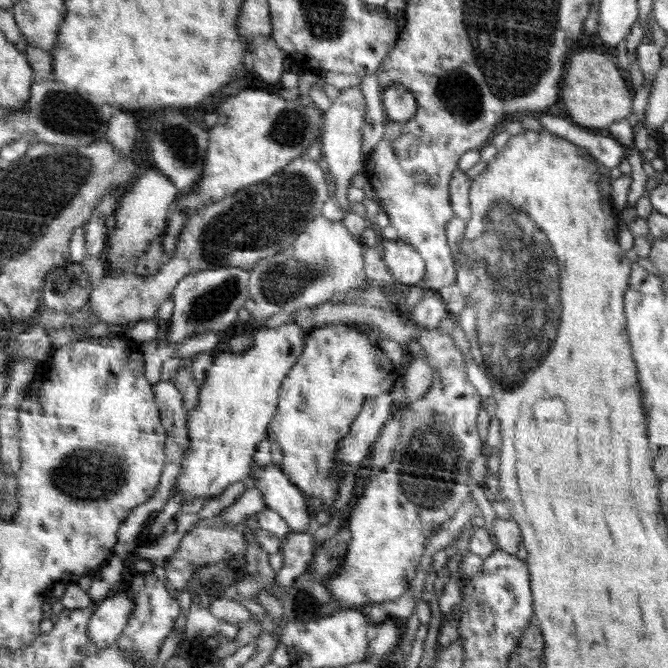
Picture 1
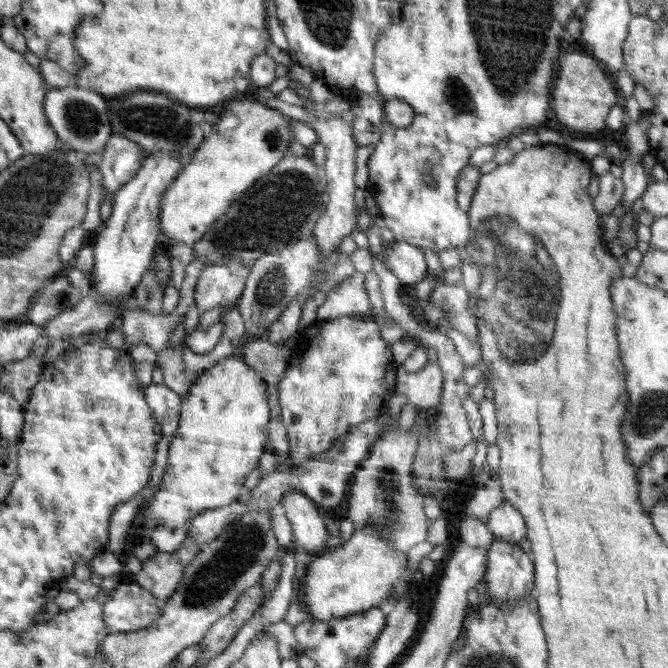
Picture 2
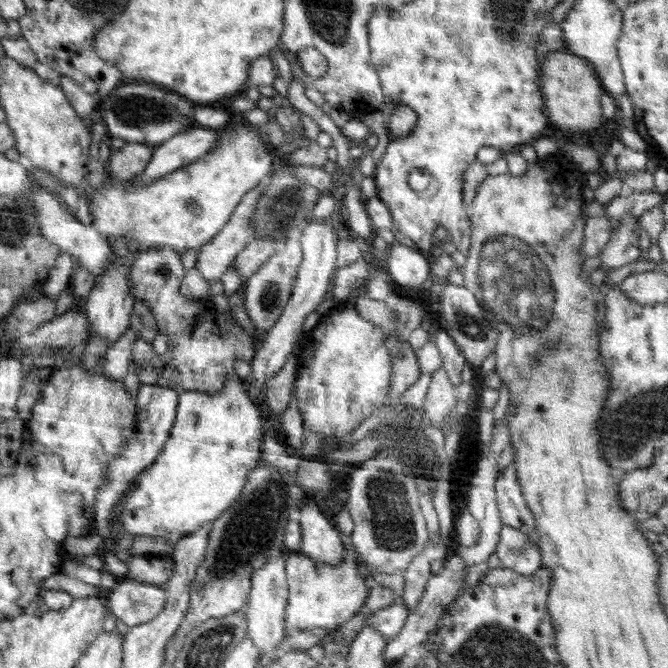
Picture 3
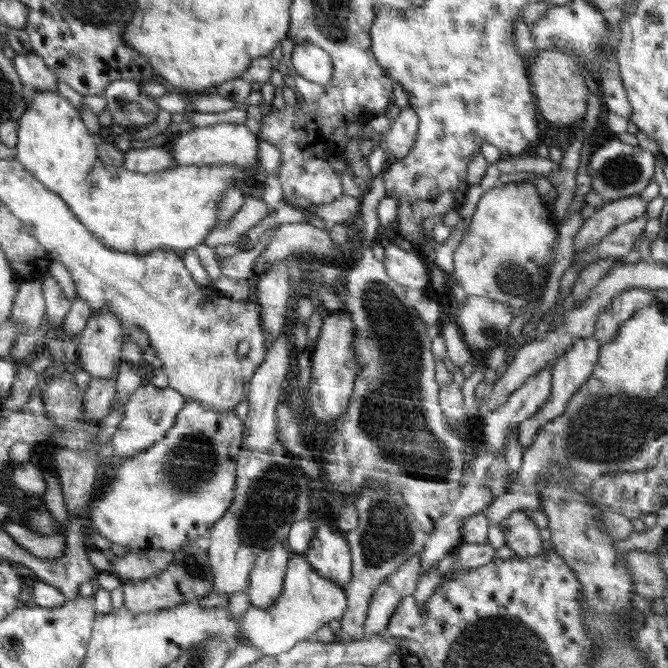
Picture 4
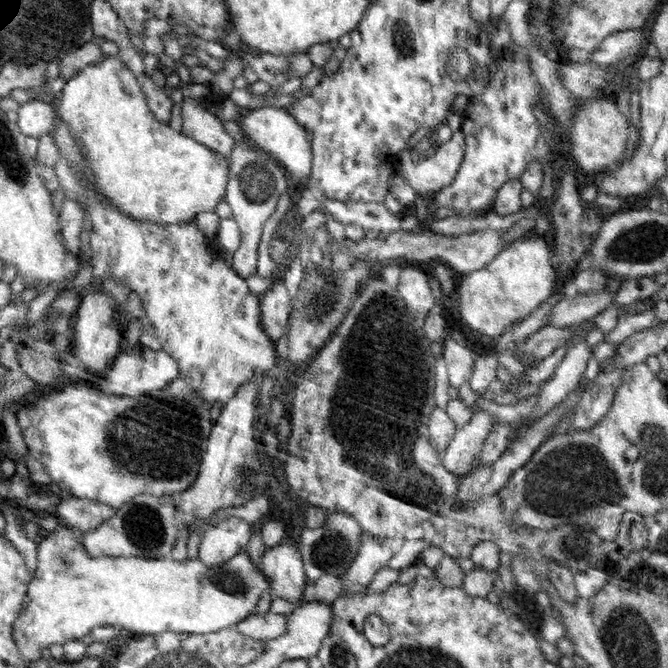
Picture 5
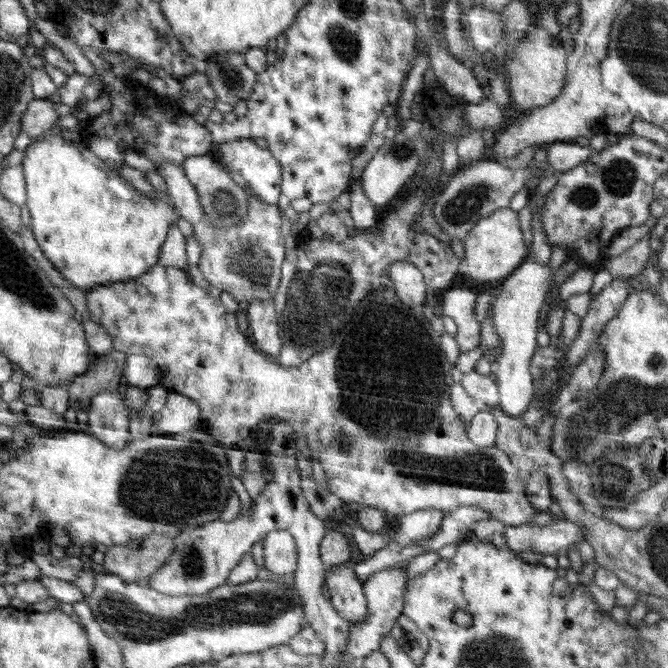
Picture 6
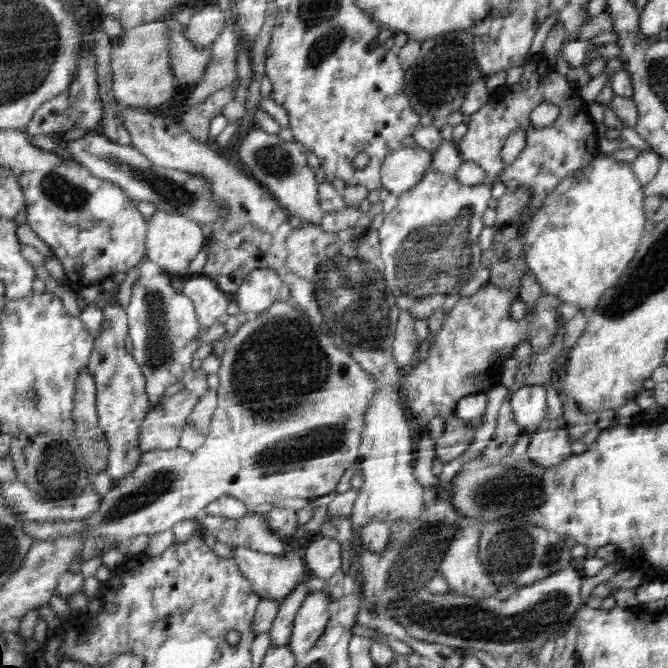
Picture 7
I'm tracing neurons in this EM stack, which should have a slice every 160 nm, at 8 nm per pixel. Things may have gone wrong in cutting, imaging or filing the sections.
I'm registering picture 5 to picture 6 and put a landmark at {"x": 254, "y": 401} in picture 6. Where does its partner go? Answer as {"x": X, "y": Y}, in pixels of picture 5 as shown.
{"x": 241, "y": 381}

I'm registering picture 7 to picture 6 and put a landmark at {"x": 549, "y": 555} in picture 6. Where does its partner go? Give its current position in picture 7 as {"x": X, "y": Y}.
{"x": 118, "y": 555}

